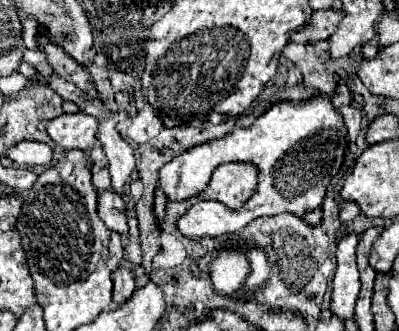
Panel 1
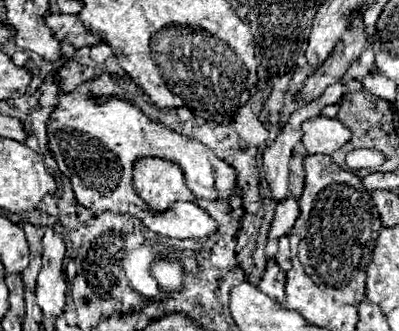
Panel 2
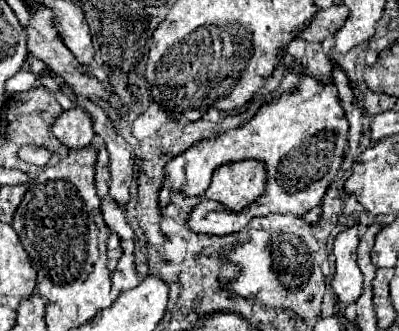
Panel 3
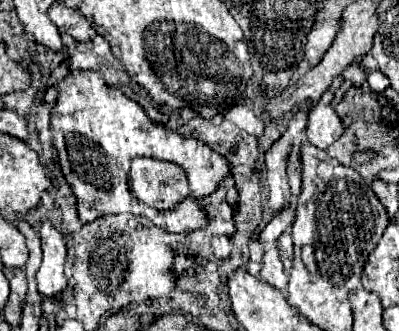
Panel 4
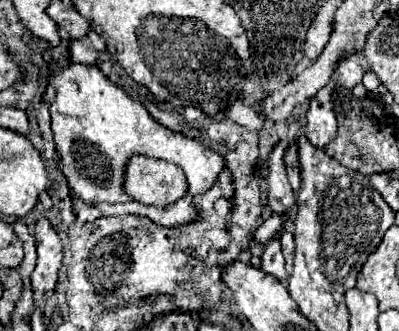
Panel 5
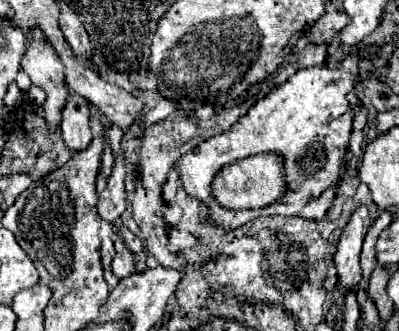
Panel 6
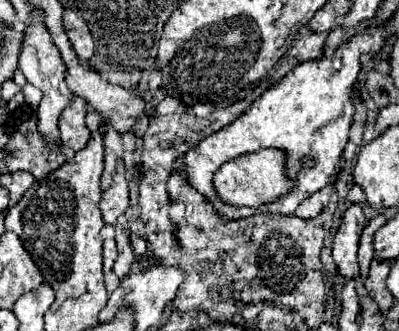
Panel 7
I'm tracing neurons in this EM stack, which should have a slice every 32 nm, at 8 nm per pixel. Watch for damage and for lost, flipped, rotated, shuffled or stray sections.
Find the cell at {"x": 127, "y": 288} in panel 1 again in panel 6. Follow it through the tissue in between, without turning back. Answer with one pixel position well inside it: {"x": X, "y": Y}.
{"x": 123, "y": 263}

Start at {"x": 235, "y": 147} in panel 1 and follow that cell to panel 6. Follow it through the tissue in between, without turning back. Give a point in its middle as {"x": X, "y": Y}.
{"x": 307, "y": 119}

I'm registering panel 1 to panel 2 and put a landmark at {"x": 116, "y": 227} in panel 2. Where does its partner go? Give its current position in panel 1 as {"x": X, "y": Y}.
{"x": 279, "y": 227}

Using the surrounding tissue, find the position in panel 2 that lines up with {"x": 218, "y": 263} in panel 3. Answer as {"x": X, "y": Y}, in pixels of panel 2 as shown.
{"x": 177, "y": 265}

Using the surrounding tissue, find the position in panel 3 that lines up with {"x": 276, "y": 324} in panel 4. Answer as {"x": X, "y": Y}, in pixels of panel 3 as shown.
{"x": 122, "y": 324}

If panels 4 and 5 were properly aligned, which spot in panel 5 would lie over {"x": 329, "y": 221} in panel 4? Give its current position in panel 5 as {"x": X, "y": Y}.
{"x": 331, "y": 220}

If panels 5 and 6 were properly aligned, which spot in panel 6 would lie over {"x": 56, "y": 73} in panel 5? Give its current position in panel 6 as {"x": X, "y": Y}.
{"x": 342, "y": 79}

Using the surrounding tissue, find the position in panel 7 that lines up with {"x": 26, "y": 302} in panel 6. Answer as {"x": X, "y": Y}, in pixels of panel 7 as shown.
{"x": 28, "y": 307}

